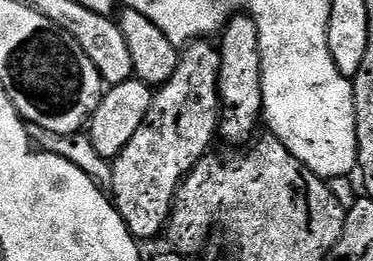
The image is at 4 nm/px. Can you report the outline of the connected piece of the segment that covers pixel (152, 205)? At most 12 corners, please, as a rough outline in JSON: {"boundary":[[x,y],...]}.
{"boundary":[[194,39],[127,149],[111,198],[138,241],[221,121],[221,53]]}

